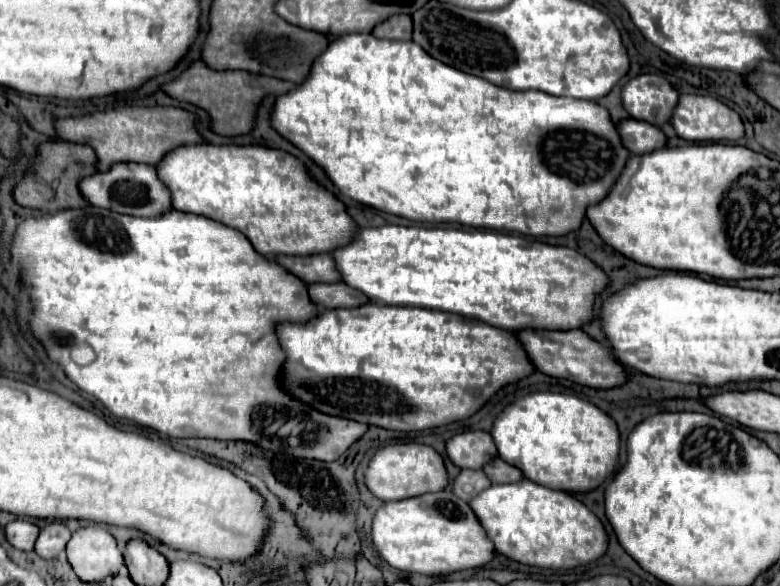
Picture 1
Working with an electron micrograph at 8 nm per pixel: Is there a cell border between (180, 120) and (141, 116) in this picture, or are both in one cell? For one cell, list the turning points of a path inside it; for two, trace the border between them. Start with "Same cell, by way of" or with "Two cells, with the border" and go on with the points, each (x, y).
Same cell, by way of (161, 114)

